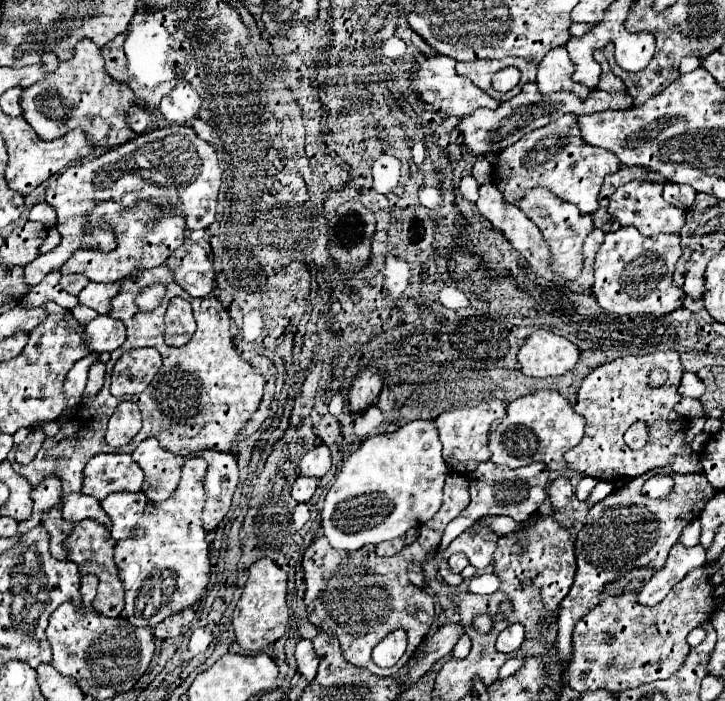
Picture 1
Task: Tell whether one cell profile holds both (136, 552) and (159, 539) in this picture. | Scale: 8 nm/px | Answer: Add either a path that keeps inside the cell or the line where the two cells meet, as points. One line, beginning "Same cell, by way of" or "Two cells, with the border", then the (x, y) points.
Same cell, by way of (155, 539)

